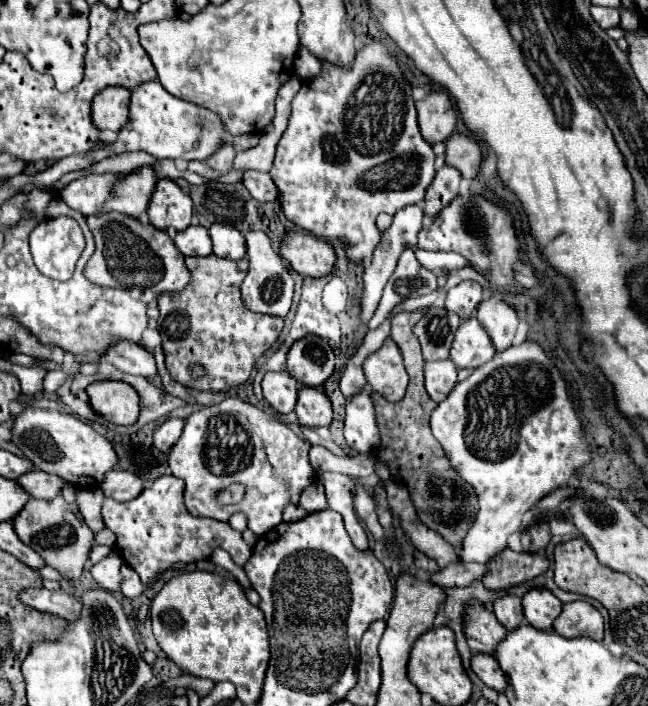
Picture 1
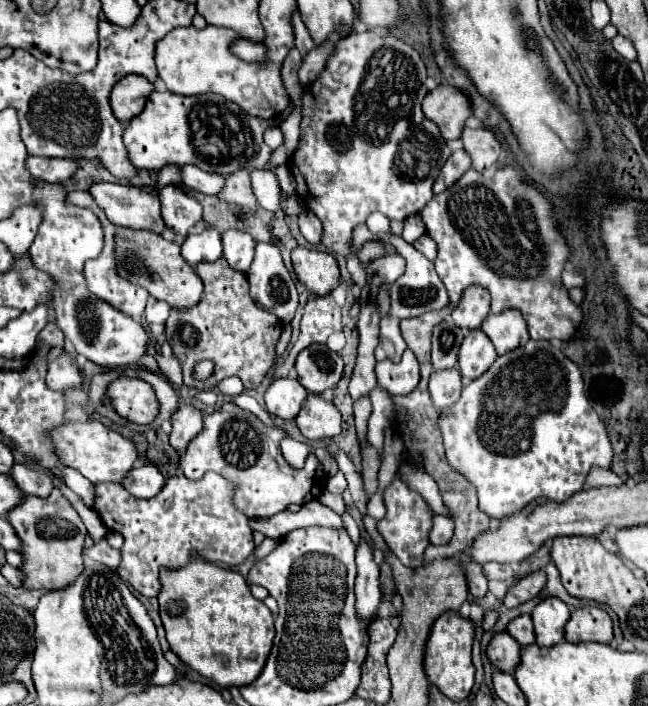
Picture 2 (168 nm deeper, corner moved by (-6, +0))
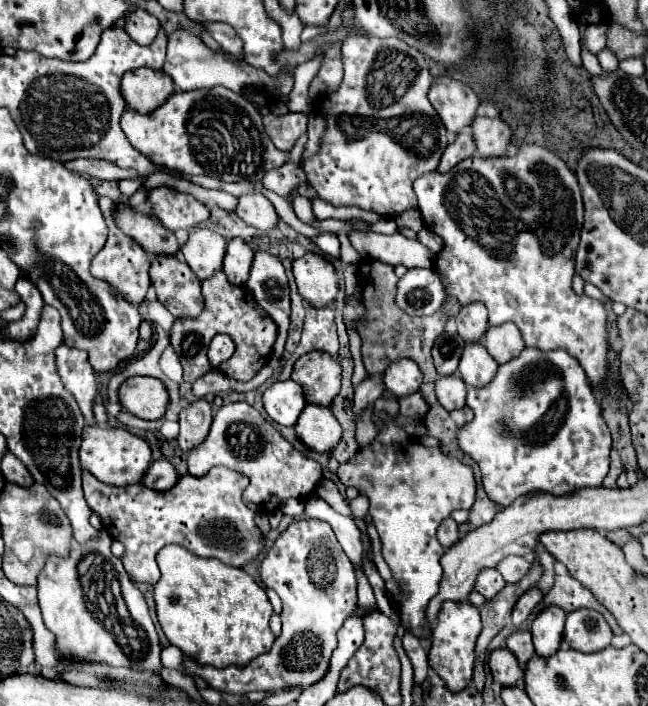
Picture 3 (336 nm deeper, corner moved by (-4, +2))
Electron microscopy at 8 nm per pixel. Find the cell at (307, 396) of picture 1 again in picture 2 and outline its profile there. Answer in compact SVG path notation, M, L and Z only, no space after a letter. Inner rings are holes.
M314 394L304 400L302 410L296 416L296 424L302 436L308 440L326 440L342 432L342 418L338 408L334 408L334 404L324 396Z

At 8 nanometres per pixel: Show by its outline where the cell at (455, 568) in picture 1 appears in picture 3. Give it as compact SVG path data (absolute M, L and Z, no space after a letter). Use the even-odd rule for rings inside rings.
M508 556L496 566L496 570L502 574L506 582L518 582L524 574L528 574L528 568L530 568L530 560L522 556Z

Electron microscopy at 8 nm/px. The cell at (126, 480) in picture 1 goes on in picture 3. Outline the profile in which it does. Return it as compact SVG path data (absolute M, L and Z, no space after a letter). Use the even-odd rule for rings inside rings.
M158 460L148 466L140 484L152 490L170 490L176 484L176 480L178 480L178 474L174 466L168 460Z

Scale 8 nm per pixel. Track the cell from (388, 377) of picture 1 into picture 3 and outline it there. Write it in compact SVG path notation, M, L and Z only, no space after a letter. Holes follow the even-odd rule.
M400 358L400 362L392 362L384 370L384 386L396 398L418 392L420 384L422 384L420 368L410 358Z

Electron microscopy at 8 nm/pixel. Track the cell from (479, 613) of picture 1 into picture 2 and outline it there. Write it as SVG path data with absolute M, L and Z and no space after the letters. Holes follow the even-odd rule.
M508 632L496 634L490 640L486 654L488 654L488 660L492 662L492 666L500 672L514 672L520 666L518 642Z

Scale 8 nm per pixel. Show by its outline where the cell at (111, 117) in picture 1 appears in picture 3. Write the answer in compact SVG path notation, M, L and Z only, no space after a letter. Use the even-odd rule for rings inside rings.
M136 68L124 74L120 90L130 110L148 114L174 92L174 84L162 70Z

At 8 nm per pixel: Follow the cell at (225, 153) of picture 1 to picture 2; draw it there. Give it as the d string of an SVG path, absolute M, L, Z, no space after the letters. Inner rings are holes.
M246 170L234 172L234 176L228 176L218 198L228 202L228 204L236 204L236 206L244 208L246 212L256 212L260 208L256 196L252 192L250 172L246 172Z

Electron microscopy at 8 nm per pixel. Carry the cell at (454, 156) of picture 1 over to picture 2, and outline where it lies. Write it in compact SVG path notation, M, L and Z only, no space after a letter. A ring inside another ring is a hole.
M464 128L462 142L464 142L464 150L472 158L474 170L486 172L486 170L494 168L502 146L496 140L492 130L488 130L488 128Z

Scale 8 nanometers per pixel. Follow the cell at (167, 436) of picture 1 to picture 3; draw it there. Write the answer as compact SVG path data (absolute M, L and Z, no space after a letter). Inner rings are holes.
M196 400L188 408L180 412L180 434L178 434L178 446L188 452L194 446L198 446L212 424L212 406L206 400Z

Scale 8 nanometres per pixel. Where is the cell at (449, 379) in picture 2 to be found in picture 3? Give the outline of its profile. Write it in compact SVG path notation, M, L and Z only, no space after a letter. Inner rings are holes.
M444 376L436 380L436 398L446 410L462 408L466 402L466 384L460 376Z

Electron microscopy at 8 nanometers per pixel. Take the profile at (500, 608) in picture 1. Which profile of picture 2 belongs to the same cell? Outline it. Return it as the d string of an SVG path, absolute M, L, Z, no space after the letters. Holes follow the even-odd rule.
M518 616L516 620L512 620L508 624L508 634L524 648L534 644L534 626L532 626L532 618L530 616Z

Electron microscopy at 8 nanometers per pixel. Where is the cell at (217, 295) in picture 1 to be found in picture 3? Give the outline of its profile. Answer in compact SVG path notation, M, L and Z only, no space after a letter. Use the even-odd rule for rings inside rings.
M216 270L212 278L202 280L202 294L206 298L202 314L196 318L176 318L170 330L170 344L174 346L174 352L184 366L184 380L194 382L200 378L198 370L212 370L206 358L206 350L216 334L228 334L236 344L236 352L232 354L232 358L222 362L218 370L228 378L240 382L252 380L270 358L276 340L276 324L272 322L272 318L268 318L268 314L264 314L264 310L260 310L260 304L252 298L252 294L248 294L244 286L234 286L228 282L224 270Z

